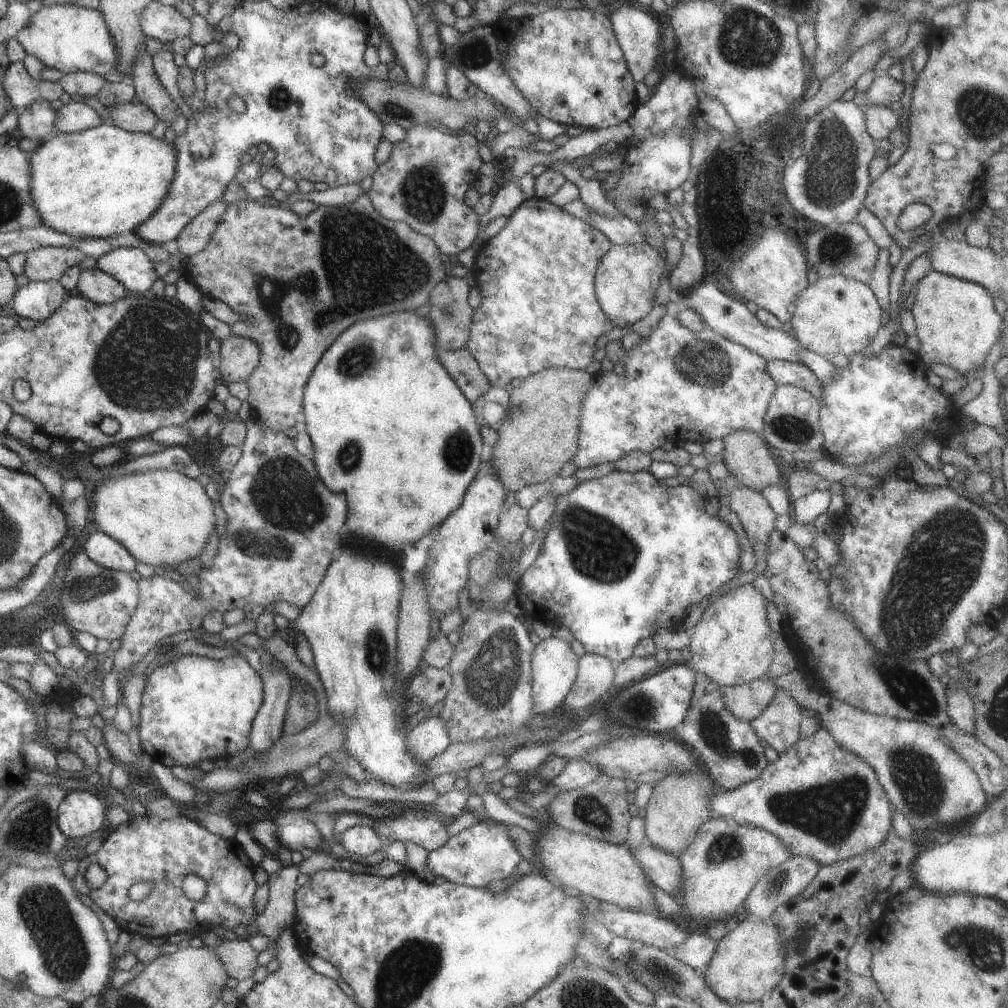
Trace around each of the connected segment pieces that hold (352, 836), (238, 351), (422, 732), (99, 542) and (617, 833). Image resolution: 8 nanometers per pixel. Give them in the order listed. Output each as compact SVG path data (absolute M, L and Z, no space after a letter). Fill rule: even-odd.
M355 825L346 830L340 838L341 845L350 855L368 857L384 848L386 841L378 836L374 827Z
M230 335L220 346L220 364L216 372L221 382L231 385L245 382L260 362L260 346L256 340L244 336Z
M440 716L428 717L413 730L408 730L406 743L408 754L412 754L412 758L416 758L416 762L420 764L427 764L451 744L446 724Z
M101 531L92 532L86 538L83 552L95 564L108 569L130 573L137 566L137 561L122 544Z
M602 773L590 784L574 790L560 791L546 810L549 812L550 821L561 828L597 840L623 845L627 840L628 826L632 818L627 793L626 781Z

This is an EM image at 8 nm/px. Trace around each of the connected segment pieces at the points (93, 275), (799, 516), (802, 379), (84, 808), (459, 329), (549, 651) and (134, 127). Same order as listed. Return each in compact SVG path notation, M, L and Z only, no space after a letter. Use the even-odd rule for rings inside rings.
M98 268L81 270L80 280L73 293L98 304L112 303L130 294L120 282Z
M835 486L825 491L810 491L806 496L795 500L791 507L795 521L803 525L812 525L818 516L829 508L834 488Z
M774 359L767 361L767 371L772 380L780 385L794 385L807 390L819 399L823 386L819 378L804 364Z
M91 789L68 791L57 809L57 826L69 841L101 833L105 825L106 800Z
M446 277L442 279L431 291L429 302L432 304L427 315L434 328L434 340L437 350L462 350L466 349L473 308L468 303L471 287L462 278Z
M553 637L542 639L535 646L531 657L531 674L532 674L532 708L534 714L537 712L552 713L563 702L572 689L577 678L578 654L572 650L570 643L566 640L560 640Z
M120 102L120 106L106 106L106 109L109 110L108 119L101 118L103 122L124 131L150 133L158 122L154 112L141 103Z

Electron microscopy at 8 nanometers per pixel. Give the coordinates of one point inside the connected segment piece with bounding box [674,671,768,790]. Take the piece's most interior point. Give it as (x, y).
(729, 747)

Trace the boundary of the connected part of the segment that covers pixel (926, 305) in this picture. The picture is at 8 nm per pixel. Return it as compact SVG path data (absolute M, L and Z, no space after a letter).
M932 270L928 272L916 285L916 300L912 306L912 315L916 324L915 335L918 336L921 359L927 367L940 363L956 369L960 375L968 377L972 370L980 370L998 342L1003 330L1003 316L998 314L993 304L993 297L978 284Z

